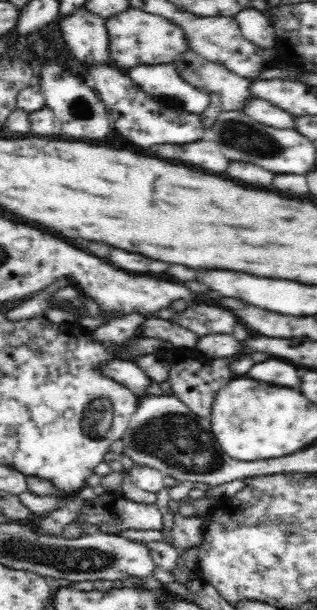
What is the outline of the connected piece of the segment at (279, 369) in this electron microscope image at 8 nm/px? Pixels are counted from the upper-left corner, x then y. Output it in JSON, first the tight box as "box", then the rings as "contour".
{"box":[246,360,300,388],"contour":[[[266,360],[266,362],[254,364],[246,376],[254,378],[254,380],[268,382],[268,384],[292,388],[292,386],[300,384],[300,378],[298,378],[299,369],[300,366],[294,368],[292,364],[282,362],[282,360]]]}

